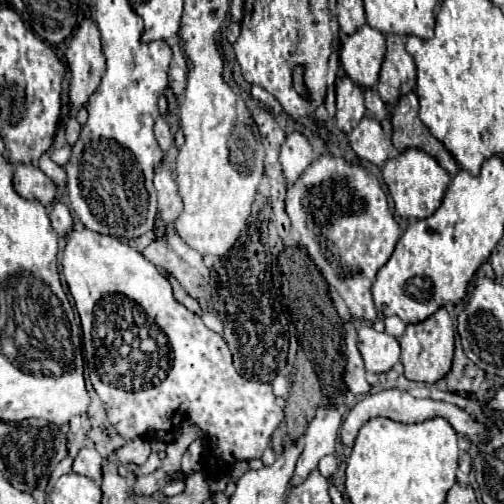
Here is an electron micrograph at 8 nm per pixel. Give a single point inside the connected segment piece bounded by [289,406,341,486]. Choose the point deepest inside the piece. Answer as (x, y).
(321, 438)

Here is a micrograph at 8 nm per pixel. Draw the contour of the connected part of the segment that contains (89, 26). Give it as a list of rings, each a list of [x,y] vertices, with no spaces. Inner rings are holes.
[[[85,18],[73,32],[65,58],[71,70],[71,116],[75,116],[77,108],[89,100],[105,74],[105,56],[93,18]]]

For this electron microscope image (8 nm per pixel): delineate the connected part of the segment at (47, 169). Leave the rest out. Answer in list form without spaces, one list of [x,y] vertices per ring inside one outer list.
[[[43,154],[43,156],[41,156],[39,168],[41,168],[57,186],[65,186],[65,170],[63,170],[59,164],[55,164],[55,162],[49,158],[49,154]]]

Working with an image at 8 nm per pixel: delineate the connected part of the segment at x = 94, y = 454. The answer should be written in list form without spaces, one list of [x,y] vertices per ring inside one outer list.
[[[91,448],[79,450],[79,454],[73,462],[73,472],[91,478],[97,484],[101,484],[101,468],[103,468],[103,458],[97,450],[91,450]]]

